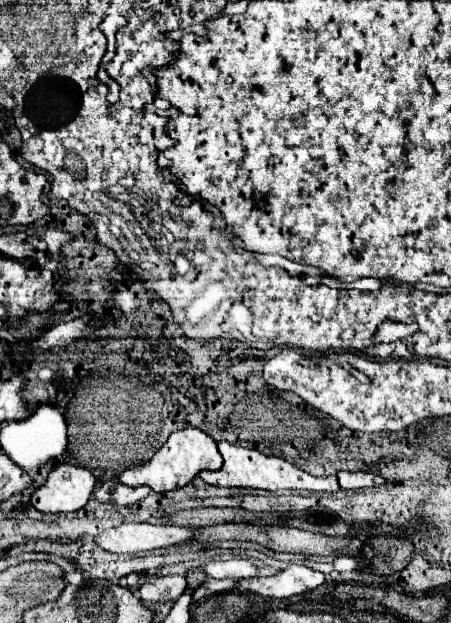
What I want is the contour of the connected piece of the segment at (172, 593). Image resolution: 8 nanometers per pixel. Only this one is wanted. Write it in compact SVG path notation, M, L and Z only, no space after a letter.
M168 575L168 577L156 577L150 583L140 585L138 593L142 601L176 601L186 589L186 577L182 575Z

